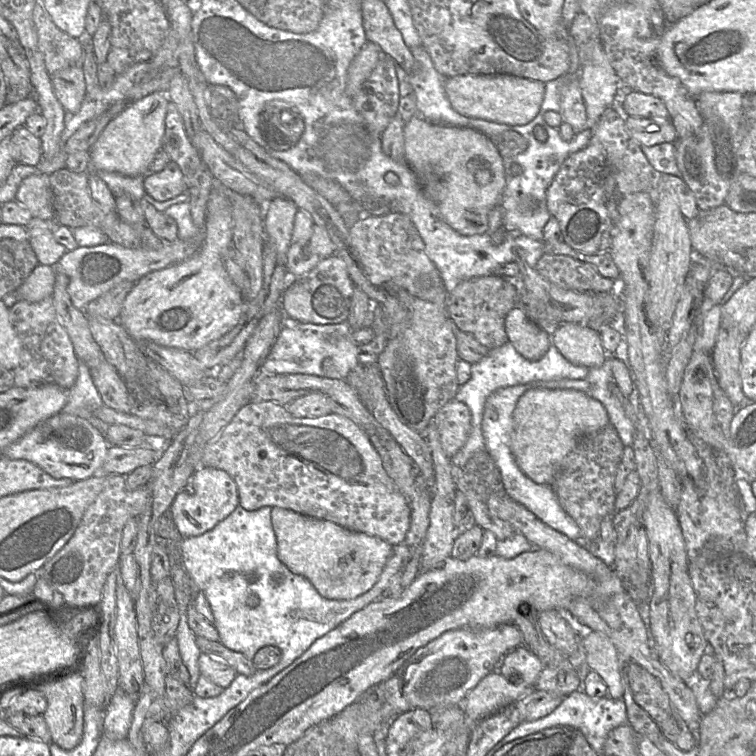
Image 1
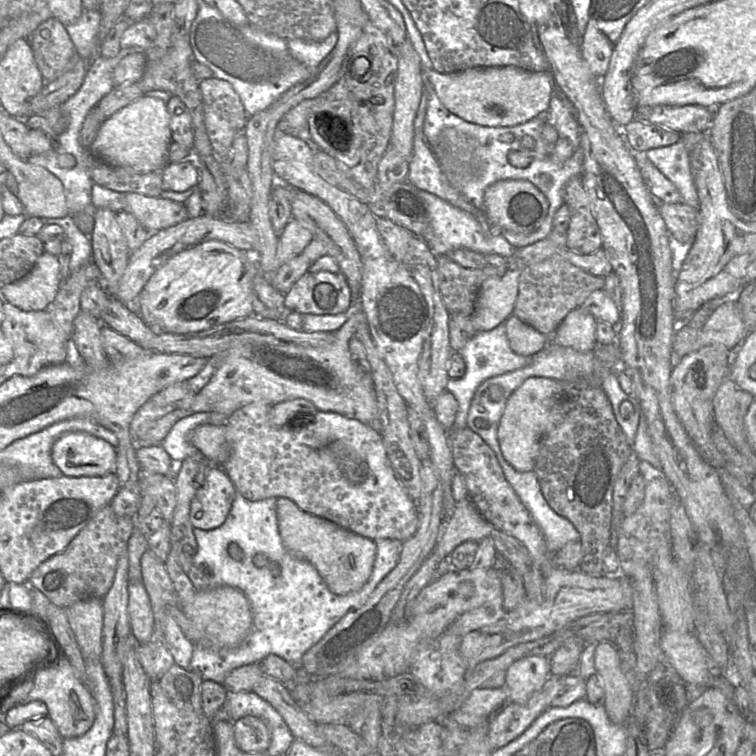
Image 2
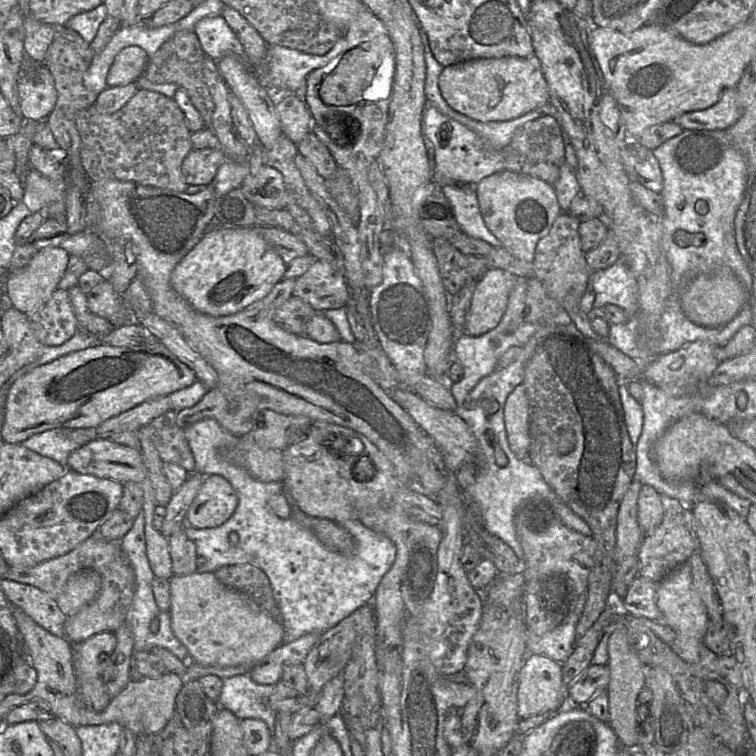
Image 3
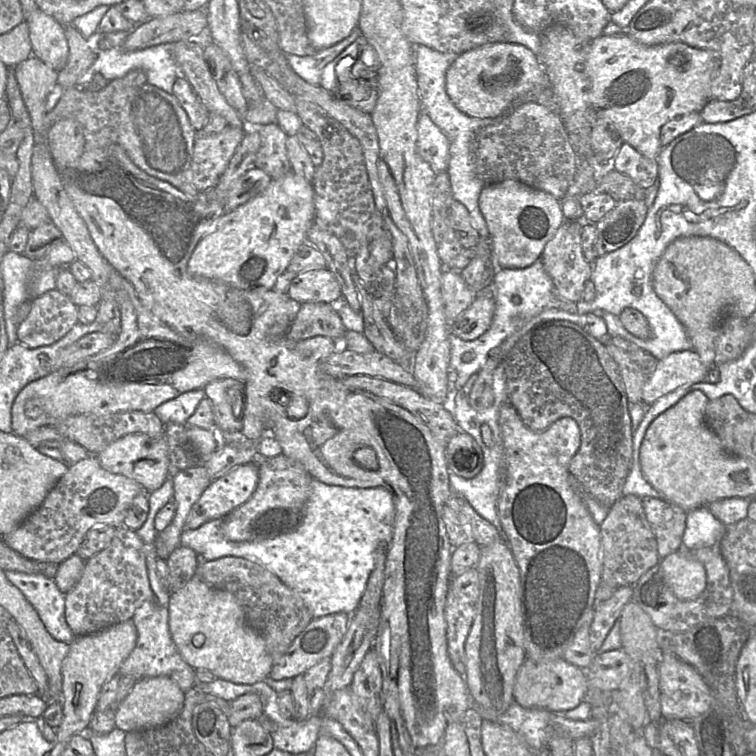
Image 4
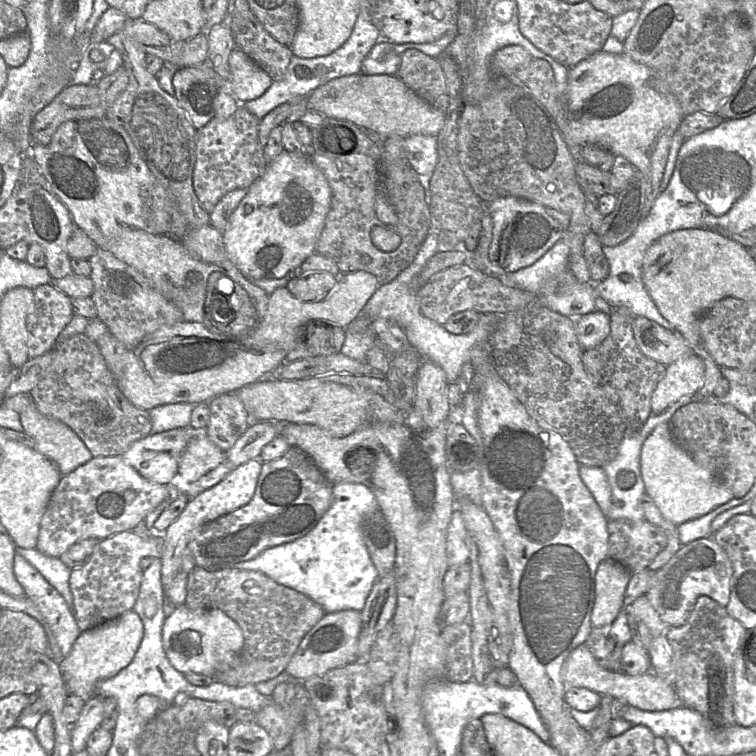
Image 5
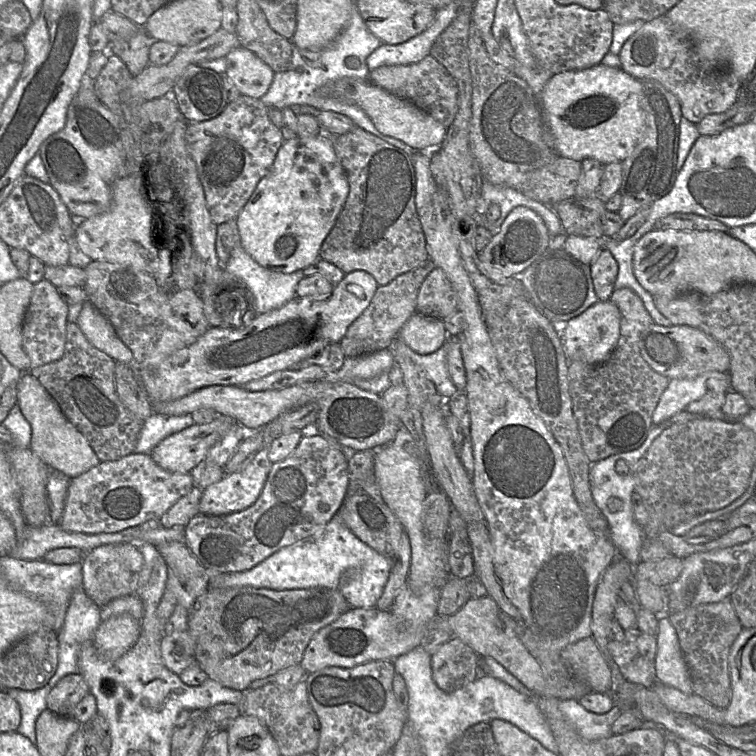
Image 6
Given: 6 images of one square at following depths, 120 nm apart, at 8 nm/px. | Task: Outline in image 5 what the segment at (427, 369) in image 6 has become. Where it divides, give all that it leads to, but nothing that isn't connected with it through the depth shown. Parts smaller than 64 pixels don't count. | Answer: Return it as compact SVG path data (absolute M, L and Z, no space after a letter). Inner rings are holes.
M430 231L421 245L412 263L401 271L397 277L387 284L381 284L361 312L371 318L386 318L397 323L405 332L412 346L421 355L422 359L434 362L446 374L447 382L457 382L464 363L470 362L470 353L474 346L487 343L495 330L501 315L496 313L480 314L476 328L467 334L454 335L435 321L424 316L419 307L418 292L414 289L414 279L419 275L427 261L439 250L439 243L434 232Z

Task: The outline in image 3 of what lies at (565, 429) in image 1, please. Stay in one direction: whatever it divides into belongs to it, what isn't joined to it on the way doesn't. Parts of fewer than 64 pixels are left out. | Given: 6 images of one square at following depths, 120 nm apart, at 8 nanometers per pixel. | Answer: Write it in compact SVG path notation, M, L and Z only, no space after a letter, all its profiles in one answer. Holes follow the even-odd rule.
M523 384L515 386L504 405L504 423L507 440L514 454L527 459L530 451L530 405Z

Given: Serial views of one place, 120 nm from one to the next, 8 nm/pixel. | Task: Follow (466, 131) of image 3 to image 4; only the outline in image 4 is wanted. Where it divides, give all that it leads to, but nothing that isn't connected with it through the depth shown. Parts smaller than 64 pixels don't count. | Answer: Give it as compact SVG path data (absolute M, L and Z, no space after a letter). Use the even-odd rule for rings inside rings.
M421 113L417 124L417 149L434 173L447 171L449 165L449 139L431 120Z

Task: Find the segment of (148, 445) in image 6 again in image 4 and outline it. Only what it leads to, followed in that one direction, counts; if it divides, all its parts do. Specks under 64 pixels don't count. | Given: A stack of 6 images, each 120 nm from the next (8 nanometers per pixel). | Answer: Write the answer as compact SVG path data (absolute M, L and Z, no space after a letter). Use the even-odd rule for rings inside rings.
M202 389L188 391L165 401L156 407L153 412L163 424L184 425L204 397L205 394Z

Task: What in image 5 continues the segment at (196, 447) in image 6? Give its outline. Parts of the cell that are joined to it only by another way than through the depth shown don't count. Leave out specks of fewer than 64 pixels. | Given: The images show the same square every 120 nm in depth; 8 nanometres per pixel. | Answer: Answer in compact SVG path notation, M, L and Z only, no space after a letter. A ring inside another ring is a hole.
M187 426L149 434L135 441L121 457L145 479L171 484L176 481L179 460L185 448L197 433Z

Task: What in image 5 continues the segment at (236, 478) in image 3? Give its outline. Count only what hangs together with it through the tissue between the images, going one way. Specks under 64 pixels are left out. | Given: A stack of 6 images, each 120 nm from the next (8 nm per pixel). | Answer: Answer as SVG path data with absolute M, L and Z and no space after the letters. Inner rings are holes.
M354 482L333 484L331 506L308 534L295 541L271 547L235 567L265 574L275 582L308 596L327 613L361 611L379 579L362 535L364 517L377 508L377 499L368 486Z

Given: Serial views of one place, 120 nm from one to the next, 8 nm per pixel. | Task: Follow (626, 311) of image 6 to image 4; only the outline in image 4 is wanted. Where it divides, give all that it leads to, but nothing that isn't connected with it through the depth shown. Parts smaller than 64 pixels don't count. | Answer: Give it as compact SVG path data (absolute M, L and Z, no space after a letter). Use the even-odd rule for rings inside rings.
M606 337L604 345L618 365L628 403L642 403L643 387L659 360L621 337Z

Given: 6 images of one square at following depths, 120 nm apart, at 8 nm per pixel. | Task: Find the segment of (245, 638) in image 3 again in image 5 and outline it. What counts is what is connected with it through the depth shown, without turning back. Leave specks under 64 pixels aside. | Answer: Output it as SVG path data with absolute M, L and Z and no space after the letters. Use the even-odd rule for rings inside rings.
M185 604L166 617L162 630L164 652L182 674L195 672L213 676L222 659L238 656L244 644L240 626L219 609L192 611Z

